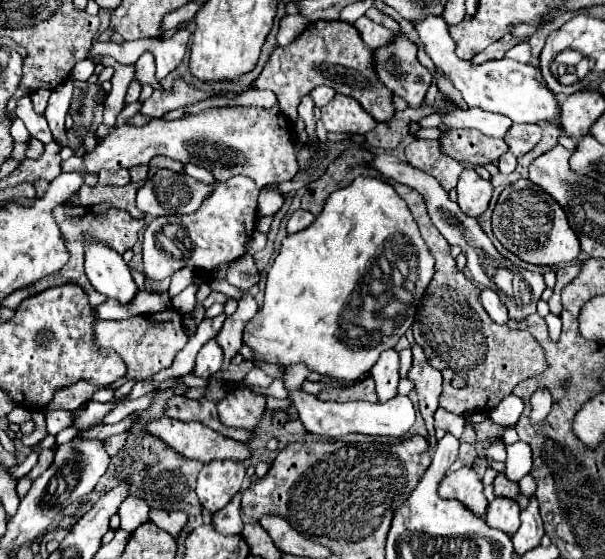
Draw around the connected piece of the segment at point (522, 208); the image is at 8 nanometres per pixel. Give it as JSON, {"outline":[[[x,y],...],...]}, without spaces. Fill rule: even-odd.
{"outline":[[[519,179],[501,191],[493,209],[493,235],[507,251],[533,265],[571,263],[581,253],[577,235],[569,227],[563,209],[529,179]]]}

